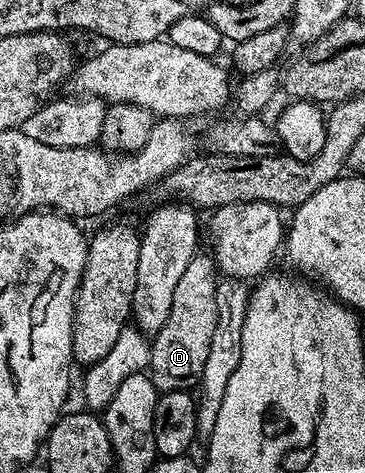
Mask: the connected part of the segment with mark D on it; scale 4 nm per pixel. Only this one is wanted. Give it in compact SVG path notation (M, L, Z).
M196 253L188 261L188 269L184 269L176 285L176 297L172 297L172 313L150 345L148 374L160 393L197 388L204 373L204 361L208 361L208 345L212 329L216 329L216 285L220 272L213 254L202 254Z

